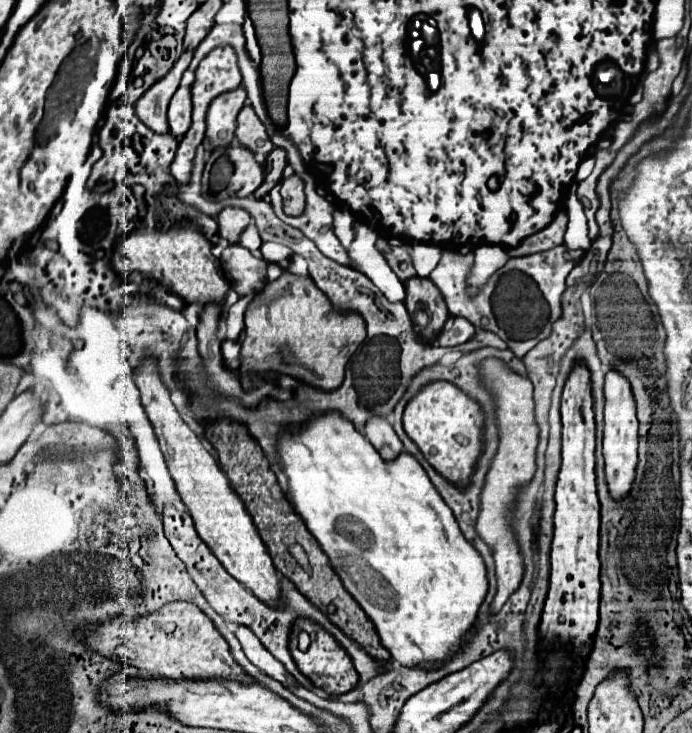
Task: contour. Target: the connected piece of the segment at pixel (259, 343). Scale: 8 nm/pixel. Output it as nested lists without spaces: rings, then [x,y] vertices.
[[[283,271],[283,275],[267,283],[247,307],[239,367],[243,385],[251,385],[251,379],[261,377],[265,371],[275,371],[287,373],[325,391],[335,389],[341,385],[345,365],[363,339],[365,319],[359,313],[335,309],[311,277]]]

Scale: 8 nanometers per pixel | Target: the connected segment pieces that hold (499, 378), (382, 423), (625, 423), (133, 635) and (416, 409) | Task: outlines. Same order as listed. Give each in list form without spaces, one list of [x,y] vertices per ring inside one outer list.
[[[487,357],[479,365],[479,377],[485,389],[491,393],[495,401],[497,429],[499,429],[499,447],[491,461],[491,467],[485,477],[485,485],[479,497],[479,517],[475,523],[477,535],[491,547],[495,557],[495,575],[497,575],[497,595],[491,603],[491,615],[495,615],[509,595],[519,587],[523,577],[523,559],[519,555],[519,547],[515,543],[513,533],[507,525],[507,511],[515,499],[515,493],[521,485],[531,481],[537,465],[535,465],[535,447],[537,447],[537,425],[533,419],[533,385],[527,377],[511,371],[505,361],[497,357]]]
[[[373,415],[361,427],[361,431],[373,443],[373,447],[381,453],[381,457],[385,457],[385,459],[393,459],[393,457],[397,457],[397,453],[403,451],[403,445],[399,441],[397,433],[393,431],[391,423],[387,421],[387,417]]]
[[[609,369],[605,375],[605,431],[603,431],[603,457],[607,485],[613,497],[625,497],[635,477],[637,467],[637,413],[631,385],[619,371]]]
[[[175,601],[137,621],[123,617],[113,619],[101,625],[99,629],[85,633],[85,643],[93,651],[113,661],[173,681],[229,679],[229,681],[239,681],[243,685],[255,683],[255,679],[247,675],[243,667],[233,659],[227,641],[217,633],[213,621],[205,613],[201,613],[201,609],[197,609],[197,605],[193,603]]]
[[[447,381],[427,383],[405,405],[403,427],[409,439],[417,443],[425,459],[443,477],[447,477],[451,483],[467,485],[475,461],[481,453],[481,429],[483,429],[483,413],[473,399],[469,399],[453,383]]]

